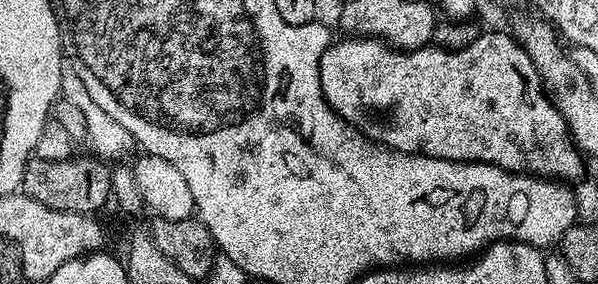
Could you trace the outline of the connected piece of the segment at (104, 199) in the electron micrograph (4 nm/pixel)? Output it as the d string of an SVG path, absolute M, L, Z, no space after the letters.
M73 156L66 160L42 160L33 157L24 173L23 193L38 200L38 204L46 204L46 208L95 215L96 210L110 202L112 172L107 161L100 161L93 156L85 157Z

